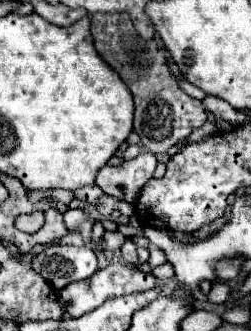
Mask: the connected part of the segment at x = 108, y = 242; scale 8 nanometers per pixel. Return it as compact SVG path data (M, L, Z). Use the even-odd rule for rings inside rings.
M117 231L117 233L105 233L103 235L103 241L105 241L105 247L113 253L113 251L117 251L121 245L123 245L123 241L125 241L125 237Z

